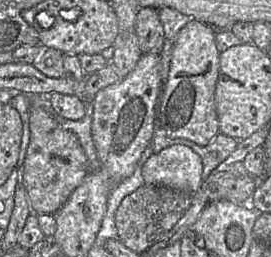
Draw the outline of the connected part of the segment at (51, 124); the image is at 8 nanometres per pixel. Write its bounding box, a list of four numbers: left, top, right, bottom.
[19,105,89,215]

